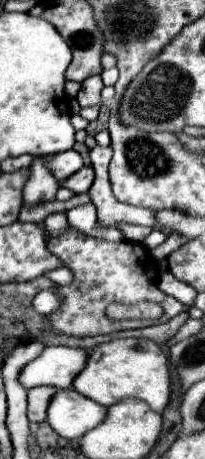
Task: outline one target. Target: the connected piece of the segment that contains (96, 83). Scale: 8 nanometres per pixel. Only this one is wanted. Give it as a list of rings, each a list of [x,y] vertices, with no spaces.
[[[94,74],[94,76],[90,76],[90,78],[86,78],[86,80],[82,82],[82,88],[78,90],[78,96],[76,96],[76,100],[78,100],[78,104],[80,104],[82,108],[86,108],[86,106],[96,106],[96,104],[102,102],[102,100],[100,100],[100,90],[102,90],[104,86],[102,86],[100,80],[102,80],[102,78],[100,78],[98,74]]]

